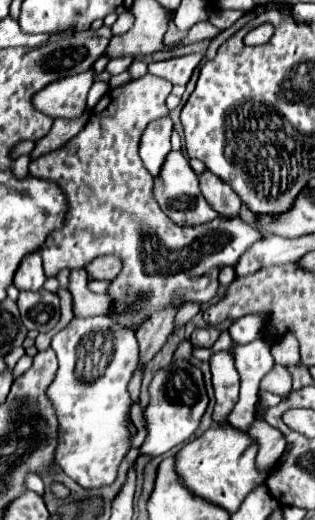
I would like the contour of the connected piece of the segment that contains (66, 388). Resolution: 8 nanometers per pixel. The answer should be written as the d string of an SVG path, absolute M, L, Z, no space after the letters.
M106 316L74 318L64 330L60 330L54 336L52 348L60 364L58 376L48 388L48 396L58 412L58 422L60 422L56 464L82 488L100 488L112 484L116 480L120 462L126 458L126 454L132 448L132 432L130 432L132 398L128 392L128 382L136 372L140 360L136 330L126 328Z

